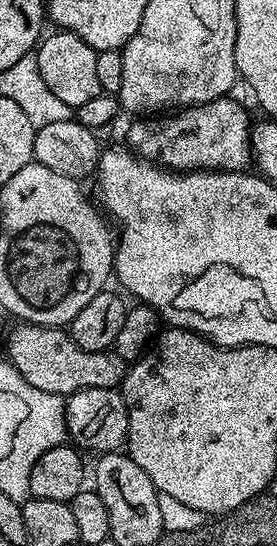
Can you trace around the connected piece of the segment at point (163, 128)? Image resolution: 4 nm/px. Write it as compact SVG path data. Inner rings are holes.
M232 98L181 108L158 118L139 118L127 132L126 143L136 156L165 168L190 172L242 172L252 163L251 130L253 120Z

